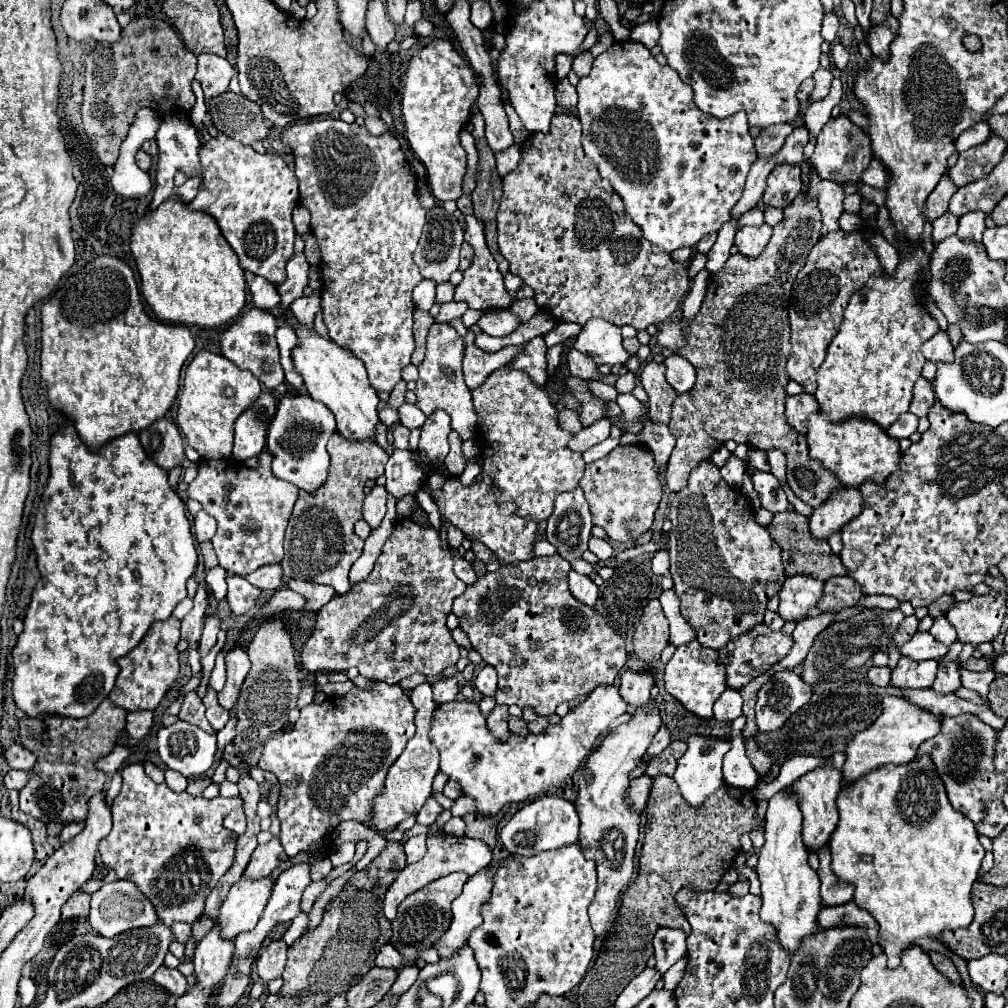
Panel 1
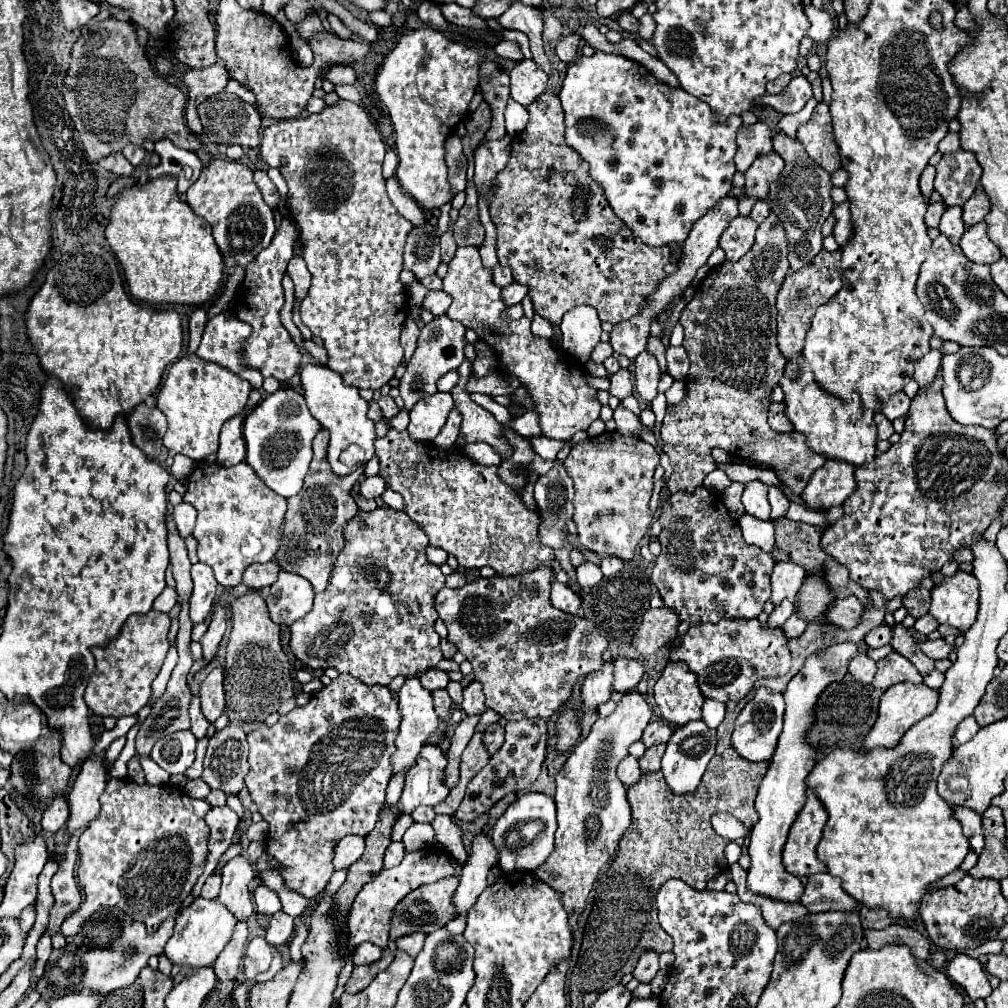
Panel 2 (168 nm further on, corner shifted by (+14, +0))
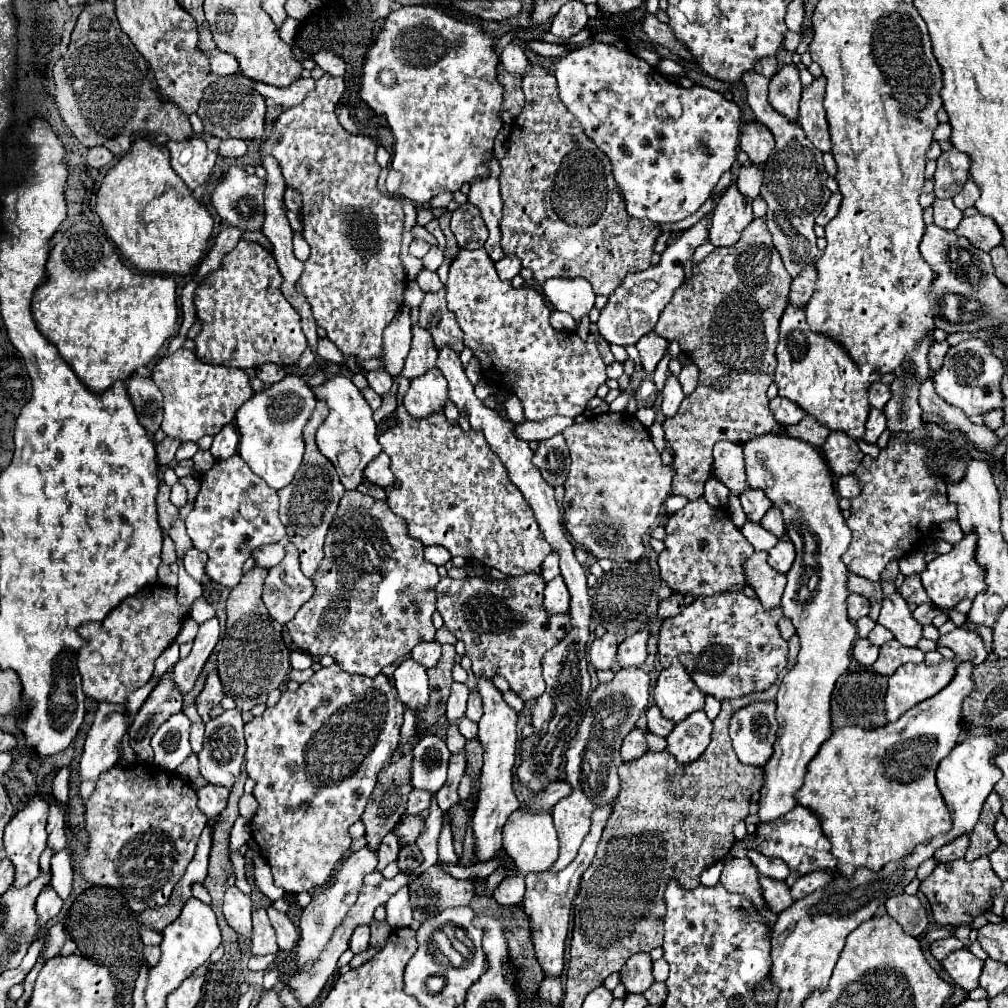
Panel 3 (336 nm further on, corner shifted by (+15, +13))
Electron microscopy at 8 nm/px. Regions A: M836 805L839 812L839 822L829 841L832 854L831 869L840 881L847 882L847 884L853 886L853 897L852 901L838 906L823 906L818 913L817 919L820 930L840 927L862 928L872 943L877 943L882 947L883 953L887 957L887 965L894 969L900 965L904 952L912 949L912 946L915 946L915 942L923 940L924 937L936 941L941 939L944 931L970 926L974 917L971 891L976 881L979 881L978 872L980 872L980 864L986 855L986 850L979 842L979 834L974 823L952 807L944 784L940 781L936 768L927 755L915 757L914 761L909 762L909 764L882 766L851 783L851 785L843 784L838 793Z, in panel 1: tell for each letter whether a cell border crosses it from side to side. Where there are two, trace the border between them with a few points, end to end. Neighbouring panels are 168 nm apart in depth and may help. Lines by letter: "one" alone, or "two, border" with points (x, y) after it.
A: two, border (852, 901), (865, 909), (877, 923), (877, 942)

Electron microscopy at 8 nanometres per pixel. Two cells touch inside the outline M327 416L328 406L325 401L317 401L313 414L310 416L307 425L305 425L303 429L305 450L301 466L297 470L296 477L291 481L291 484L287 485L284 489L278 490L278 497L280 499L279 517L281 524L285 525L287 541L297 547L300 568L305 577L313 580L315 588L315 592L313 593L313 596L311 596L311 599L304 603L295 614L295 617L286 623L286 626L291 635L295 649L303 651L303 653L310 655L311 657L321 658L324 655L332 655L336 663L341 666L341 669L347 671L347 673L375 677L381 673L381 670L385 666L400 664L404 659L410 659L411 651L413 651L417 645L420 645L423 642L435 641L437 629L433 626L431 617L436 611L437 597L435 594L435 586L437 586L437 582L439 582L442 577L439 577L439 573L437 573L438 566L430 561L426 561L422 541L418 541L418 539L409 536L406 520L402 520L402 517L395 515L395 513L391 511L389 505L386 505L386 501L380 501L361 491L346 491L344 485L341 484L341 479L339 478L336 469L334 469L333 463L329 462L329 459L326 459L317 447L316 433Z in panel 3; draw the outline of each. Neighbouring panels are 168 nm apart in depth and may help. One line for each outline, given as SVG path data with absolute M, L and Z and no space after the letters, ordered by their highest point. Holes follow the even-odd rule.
M317 401L313 414L303 429L305 450L301 466L291 484L278 490L279 517L281 524L285 525L287 541L297 547L300 568L305 577L311 580L322 563L326 534L337 513L339 502L346 493L333 463L317 447L316 433L327 416L328 406L325 401Z
M346 491L326 534L324 558L313 576L315 592L286 623L295 649L311 657L332 655L347 673L367 677L379 675L385 666L410 659L417 645L436 639L437 629L431 617L436 611L435 586L442 579L437 568L426 561L422 541L409 536L406 520L395 515L386 501L361 491Z

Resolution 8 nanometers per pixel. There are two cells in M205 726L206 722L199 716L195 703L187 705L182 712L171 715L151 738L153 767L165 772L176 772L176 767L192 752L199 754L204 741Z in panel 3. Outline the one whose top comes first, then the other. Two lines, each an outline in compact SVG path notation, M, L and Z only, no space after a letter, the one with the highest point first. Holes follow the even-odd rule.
M195 703L187 705L187 707L182 710L182 712L184 713L184 715L186 715L186 717L188 717L191 723L190 744L192 752L199 754L204 741L204 730L206 722L203 722L203 720L199 716L199 712L197 712L197 706L195 706Z
M180 712L171 715L156 729L150 742L154 751L153 767L165 772L176 772L176 767L192 753L190 728L188 717Z

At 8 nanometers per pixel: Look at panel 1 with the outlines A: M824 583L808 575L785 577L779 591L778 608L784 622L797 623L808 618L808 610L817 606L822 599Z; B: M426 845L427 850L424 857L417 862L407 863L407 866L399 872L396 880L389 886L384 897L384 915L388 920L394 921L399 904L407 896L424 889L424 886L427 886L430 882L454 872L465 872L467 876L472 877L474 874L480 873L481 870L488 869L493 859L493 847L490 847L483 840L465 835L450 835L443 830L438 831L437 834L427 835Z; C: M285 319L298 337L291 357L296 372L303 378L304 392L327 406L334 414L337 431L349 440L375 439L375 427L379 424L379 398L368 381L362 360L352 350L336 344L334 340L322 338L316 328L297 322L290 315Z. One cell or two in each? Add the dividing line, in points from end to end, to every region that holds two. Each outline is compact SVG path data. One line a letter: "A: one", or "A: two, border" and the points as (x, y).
A: one
B: one
C: one

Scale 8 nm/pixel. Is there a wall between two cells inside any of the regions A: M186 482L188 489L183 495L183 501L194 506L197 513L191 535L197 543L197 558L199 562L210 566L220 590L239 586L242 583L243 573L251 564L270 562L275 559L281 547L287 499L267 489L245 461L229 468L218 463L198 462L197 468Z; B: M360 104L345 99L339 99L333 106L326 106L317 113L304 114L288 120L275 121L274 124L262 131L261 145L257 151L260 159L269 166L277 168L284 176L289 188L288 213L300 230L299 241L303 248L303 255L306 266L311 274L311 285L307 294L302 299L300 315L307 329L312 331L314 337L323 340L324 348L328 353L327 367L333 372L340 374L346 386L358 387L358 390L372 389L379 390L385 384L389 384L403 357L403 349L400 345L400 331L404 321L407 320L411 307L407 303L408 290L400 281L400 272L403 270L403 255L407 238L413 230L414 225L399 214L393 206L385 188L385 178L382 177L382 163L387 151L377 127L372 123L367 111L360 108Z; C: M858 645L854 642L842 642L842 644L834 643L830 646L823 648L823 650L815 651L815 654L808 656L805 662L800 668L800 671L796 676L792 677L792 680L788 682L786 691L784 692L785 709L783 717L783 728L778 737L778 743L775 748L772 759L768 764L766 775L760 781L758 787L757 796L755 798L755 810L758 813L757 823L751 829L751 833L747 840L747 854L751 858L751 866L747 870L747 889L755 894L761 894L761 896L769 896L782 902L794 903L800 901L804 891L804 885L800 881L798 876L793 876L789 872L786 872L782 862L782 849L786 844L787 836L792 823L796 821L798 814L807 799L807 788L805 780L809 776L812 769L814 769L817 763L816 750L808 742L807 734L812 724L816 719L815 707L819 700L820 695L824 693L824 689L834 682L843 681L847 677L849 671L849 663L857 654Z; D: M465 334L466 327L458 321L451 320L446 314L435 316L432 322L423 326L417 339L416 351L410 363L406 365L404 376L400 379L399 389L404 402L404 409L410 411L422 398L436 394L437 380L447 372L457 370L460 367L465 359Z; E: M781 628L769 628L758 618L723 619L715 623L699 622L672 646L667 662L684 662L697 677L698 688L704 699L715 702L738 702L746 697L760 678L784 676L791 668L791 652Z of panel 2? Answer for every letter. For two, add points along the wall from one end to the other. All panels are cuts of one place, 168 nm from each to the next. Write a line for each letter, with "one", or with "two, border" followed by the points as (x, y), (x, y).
A: one
B: one
C: one
D: one
E: one

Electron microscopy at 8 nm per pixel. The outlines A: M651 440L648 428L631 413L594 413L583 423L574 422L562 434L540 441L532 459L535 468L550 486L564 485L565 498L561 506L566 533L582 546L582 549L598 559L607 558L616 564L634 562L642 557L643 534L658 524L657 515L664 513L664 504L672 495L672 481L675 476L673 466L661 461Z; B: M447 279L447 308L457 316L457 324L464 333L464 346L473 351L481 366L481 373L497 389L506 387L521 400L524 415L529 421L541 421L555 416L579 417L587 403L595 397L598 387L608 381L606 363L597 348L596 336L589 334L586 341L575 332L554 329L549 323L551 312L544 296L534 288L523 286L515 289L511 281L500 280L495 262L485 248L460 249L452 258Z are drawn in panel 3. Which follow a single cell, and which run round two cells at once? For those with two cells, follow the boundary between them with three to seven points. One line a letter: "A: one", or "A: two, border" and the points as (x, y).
A: two, border (562, 433), (569, 452), (569, 470), (564, 484)
B: one

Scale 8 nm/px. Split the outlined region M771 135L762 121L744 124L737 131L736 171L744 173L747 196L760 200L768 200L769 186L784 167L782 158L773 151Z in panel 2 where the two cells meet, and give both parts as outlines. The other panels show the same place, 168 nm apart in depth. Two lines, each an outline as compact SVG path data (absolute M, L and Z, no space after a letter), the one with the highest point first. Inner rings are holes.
M762 121L750 125L744 124L738 129L735 154L736 171L744 173L758 155L773 151L771 135L773 135L772 131Z
M776 151L758 155L754 163L744 172L747 196L768 200L769 186L779 178L783 167L784 161Z

